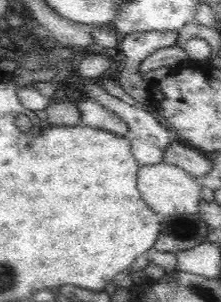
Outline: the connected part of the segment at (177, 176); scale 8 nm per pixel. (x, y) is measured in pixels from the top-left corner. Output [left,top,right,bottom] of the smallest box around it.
[137,162,202,218]

